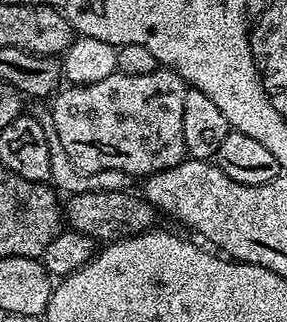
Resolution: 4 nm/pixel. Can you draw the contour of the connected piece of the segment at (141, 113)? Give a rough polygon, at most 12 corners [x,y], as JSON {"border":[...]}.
{"border":[[171,68],[66,86],[49,105],[82,172],[187,159]]}

